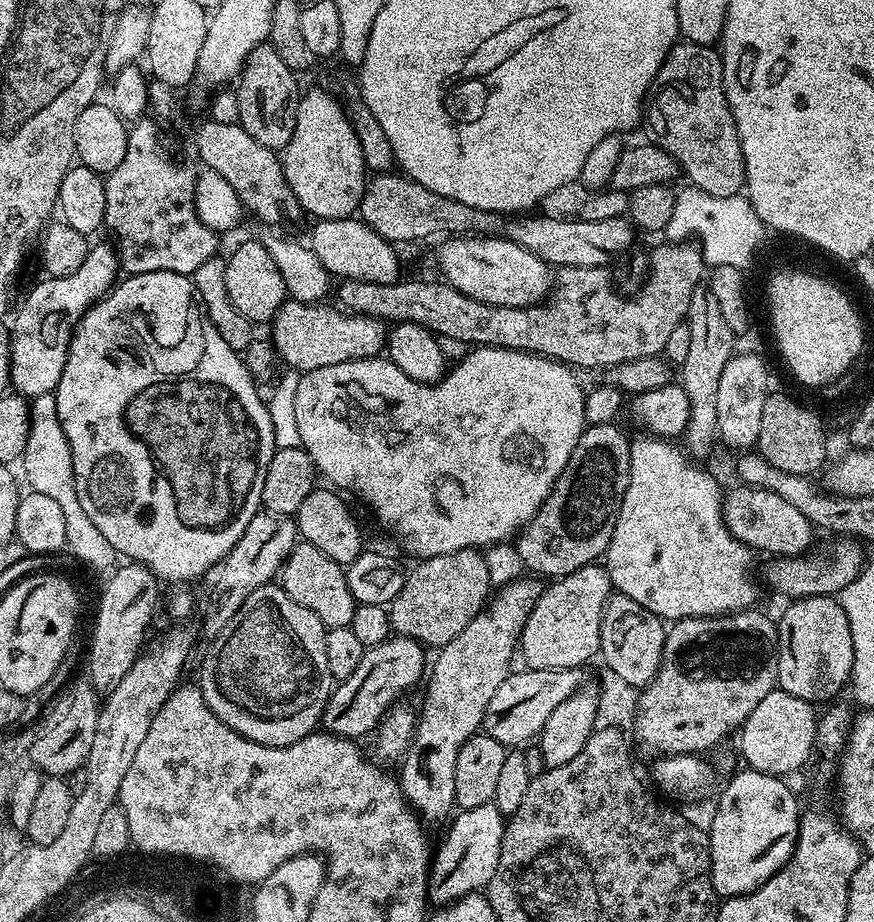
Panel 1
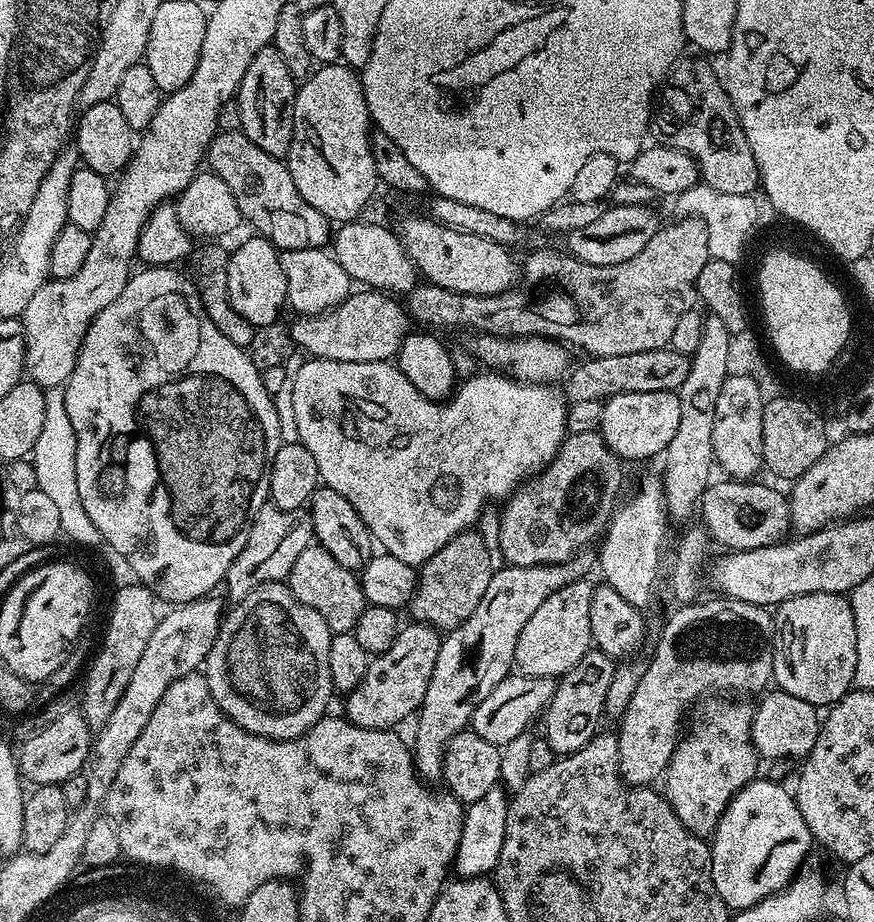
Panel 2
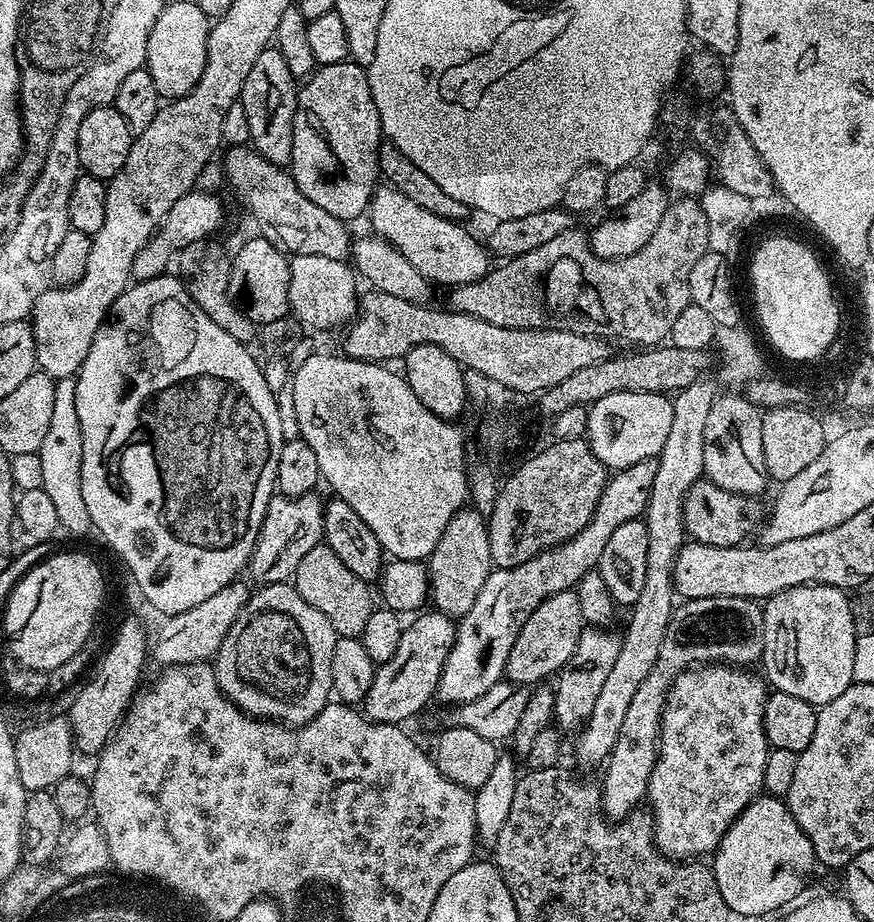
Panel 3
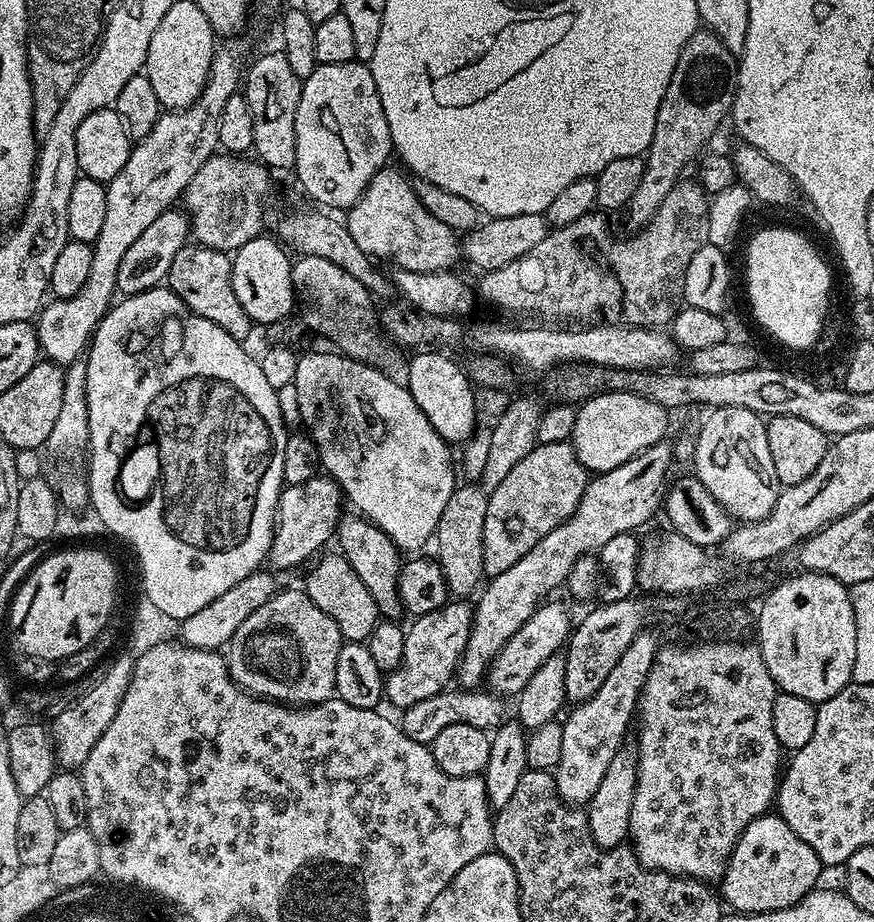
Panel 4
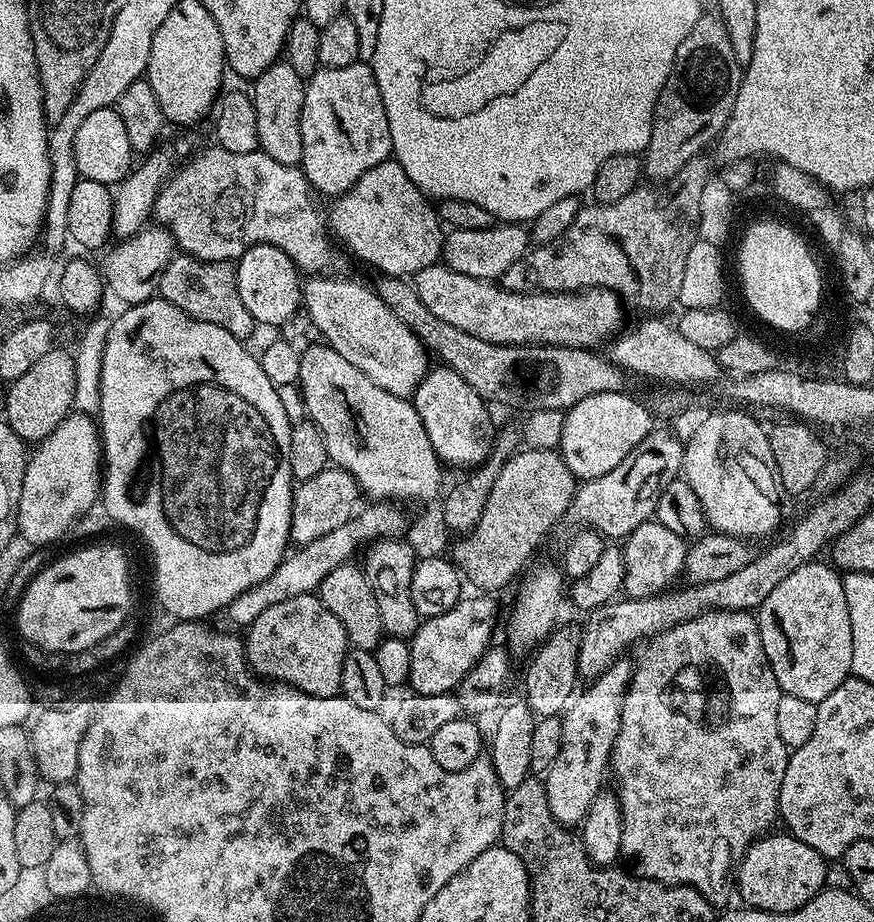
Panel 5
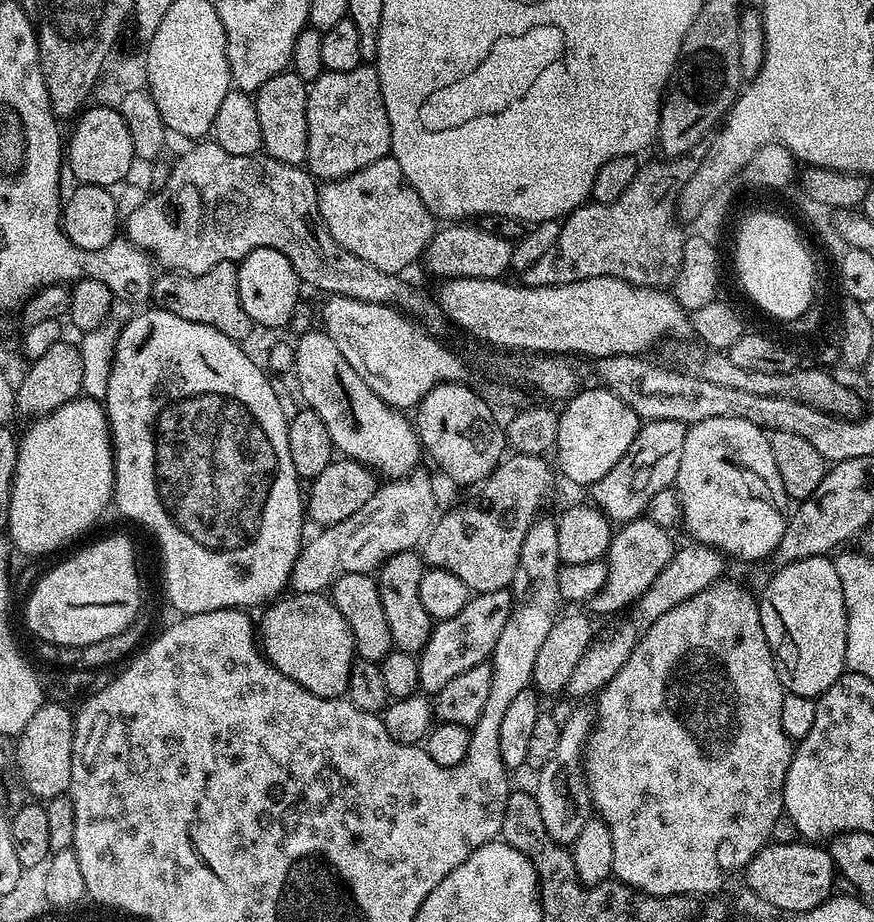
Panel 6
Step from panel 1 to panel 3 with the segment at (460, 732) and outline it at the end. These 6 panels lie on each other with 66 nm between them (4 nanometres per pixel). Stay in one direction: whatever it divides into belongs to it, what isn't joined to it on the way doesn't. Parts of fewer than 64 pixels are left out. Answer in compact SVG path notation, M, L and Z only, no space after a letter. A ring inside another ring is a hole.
M655 459L643 460L629 468L613 471L608 477L608 485L602 490L602 498L598 498L598 506L594 510L590 522L586 526L582 526L582 530L578 530L578 534L574 534L574 538L570 538L565 544L555 544L545 552L531 556L530 559L518 566L496 568L488 575L486 582L482 585L482 590L478 590L478 598L474 598L474 606L470 606L466 615L459 617L454 646L450 646L446 666L442 666L442 678L436 687L436 696L439 699L444 699L448 706L465 704L474 698L482 698L482 694L486 694L486 690L490 690L490 686L501 683L506 658L510 658L510 649L514 646L514 638L518 638L522 626L526 626L526 618L530 618L530 614L534 614L534 610L538 610L538 606L542 606L542 602L546 602L546 598L550 598L554 594L573 591L582 578L582 574L593 571L603 561L606 542L610 542L610 534L614 534L614 530L618 530L618 526L622 526L622 522L630 522L643 517L644 513L648 511L648 499L655 473Z

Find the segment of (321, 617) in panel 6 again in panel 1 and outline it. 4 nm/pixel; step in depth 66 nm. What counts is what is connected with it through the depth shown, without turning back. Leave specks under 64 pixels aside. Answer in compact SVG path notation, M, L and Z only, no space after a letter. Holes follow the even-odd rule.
M279 583L263 584L246 598L246 602L242 602L238 614L222 626L222 634L207 645L208 653L200 664L198 681L206 706L210 706L216 717L230 726L230 730L262 746L285 748L306 738L317 731L334 687L330 666L326 666L325 631L318 614L306 610L306 606L298 606Z

